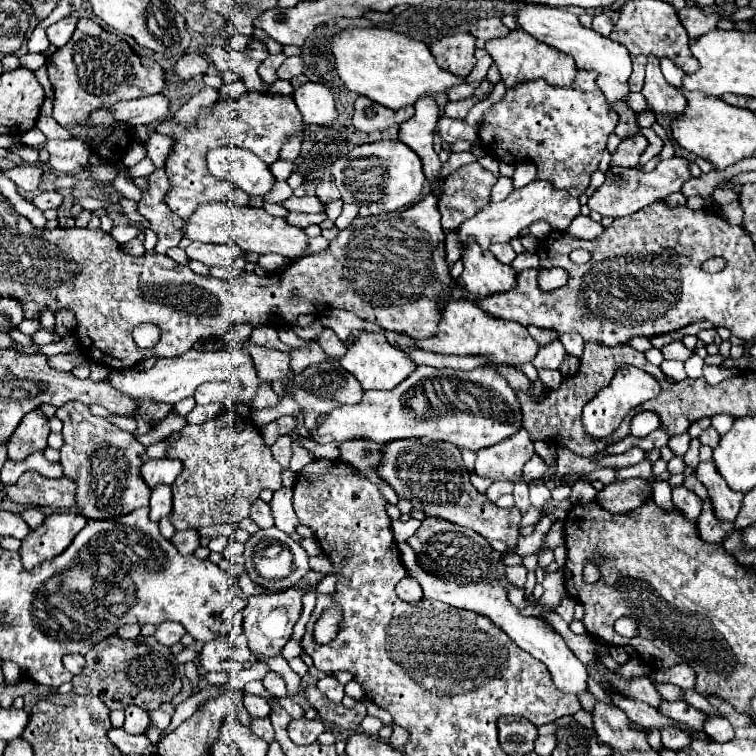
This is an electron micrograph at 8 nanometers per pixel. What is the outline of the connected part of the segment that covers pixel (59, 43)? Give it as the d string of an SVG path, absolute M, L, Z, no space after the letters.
M69 15L57 23L53 23L49 29L47 29L47 39L51 45L55 45L57 49L61 49L73 35L77 27L77 17L75 15Z

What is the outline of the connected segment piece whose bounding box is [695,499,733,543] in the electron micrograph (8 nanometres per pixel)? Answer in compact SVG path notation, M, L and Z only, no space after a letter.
M705 499L705 505L703 505L703 511L699 515L699 519L695 521L695 527L697 527L697 533L699 533L699 539L705 541L705 543L717 543L727 531L733 529L733 523L719 523L717 517L713 517L713 511L711 511L711 501Z

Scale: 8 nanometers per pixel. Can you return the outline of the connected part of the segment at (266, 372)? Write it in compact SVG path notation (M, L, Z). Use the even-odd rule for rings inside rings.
M249 339L243 341L243 347L249 349L249 355L255 361L255 369L261 381L277 381L277 379L285 379L289 373L289 353L283 351L275 351L275 349L267 349L267 347L259 347L253 345Z

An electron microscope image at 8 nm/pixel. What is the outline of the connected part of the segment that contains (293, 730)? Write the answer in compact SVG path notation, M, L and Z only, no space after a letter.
M293 719L289 723L289 737L297 743L297 745L311 745L317 741L317 737L325 731L323 721L321 719Z

